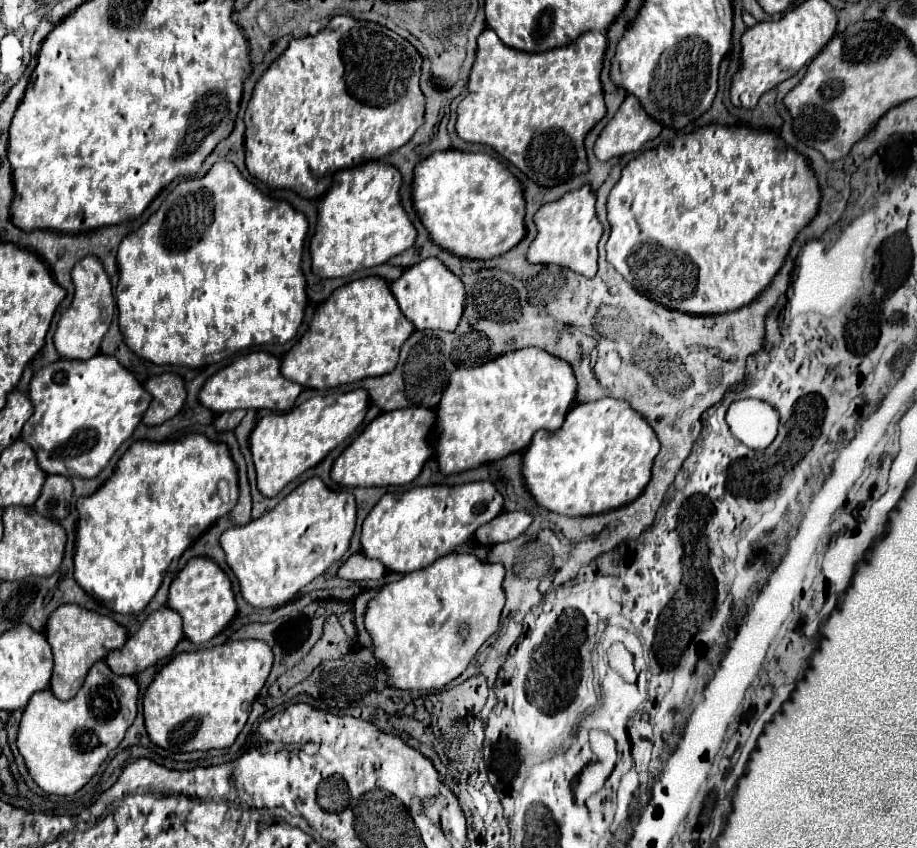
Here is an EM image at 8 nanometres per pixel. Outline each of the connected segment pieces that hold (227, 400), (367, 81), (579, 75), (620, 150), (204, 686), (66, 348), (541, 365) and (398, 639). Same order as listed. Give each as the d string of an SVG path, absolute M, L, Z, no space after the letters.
M251 352L251 354L237 356L229 366L215 372L199 390L197 400L199 404L203 404L215 414L231 412L237 408L245 408L245 410L247 408L253 408L253 410L269 408L269 410L285 412L293 408L299 392L301 392L299 384L281 376L279 360L275 356L267 352Z
M335 16L329 20L329 24L315 36L305 36L305 38L295 38L289 42L287 50L263 72L259 82L253 88L247 112L245 112L245 164L251 176L263 180L269 188L275 190L293 190L303 198L321 198L323 190L331 186L331 178L335 172L351 166L359 166L363 162L373 162L373 160L383 160L389 156L393 150L401 148L411 140L411 134L423 124L423 112L425 112L425 96L419 90L419 74L421 74L421 56L419 52L399 34L395 34L389 28L383 28L373 22L359 22L351 16Z
M485 28L477 38L477 56L469 72L467 96L457 106L459 138L495 148L539 186L559 186L579 174L585 174L589 170L583 146L585 134L605 116L603 88L599 80L605 46L605 34L593 30L581 34L567 46L531 54L505 46L493 30Z
M627 96L599 134L595 142L595 156L605 162L615 156L637 152L645 142L657 138L661 128L663 126L659 122L643 114L643 108L635 96Z
M255 640L225 642L209 650L175 656L155 674L143 698L149 738L169 752L229 748L243 730L251 704L263 688L271 666L271 648Z
M85 256L79 260L71 270L75 296L71 306L63 312L57 330L55 330L55 348L61 358L69 360L87 360L99 352L99 344L109 330L109 324L113 320L115 302L113 302L113 286L101 266L101 262L95 256Z
M521 348L499 358L475 366L471 370L455 370L435 410L433 450L443 474L479 468L481 464L501 460L513 452L525 450L537 430L555 430L563 424L567 410L575 404L577 380L571 366L541 348Z
M447 554L443 558L439 558L439 562L431 564L427 570L419 570L419 572L411 572L407 576L403 576L397 582L391 582L387 586L383 586L379 590L379 594L367 604L365 614L363 614L363 622L365 622L365 630L369 632L371 640L373 640L373 654L375 660L385 668L387 674L387 686L391 688L401 688L401 690L441 690L445 684L449 684L453 678L457 678L471 662L471 658L477 654L477 650L481 648L481 644L497 630L499 626L499 616L501 610L505 606L505 592L503 592L503 578L505 578L505 570L501 564L489 564L489 562L481 562L477 556L473 554Z

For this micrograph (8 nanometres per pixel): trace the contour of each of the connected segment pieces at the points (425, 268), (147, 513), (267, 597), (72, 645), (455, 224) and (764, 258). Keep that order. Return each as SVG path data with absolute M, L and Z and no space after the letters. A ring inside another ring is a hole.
M427 258L403 272L401 278L391 282L391 292L395 300L399 302L401 312L411 320L415 330L447 330L453 332L459 324L459 318L463 316L463 302L465 302L465 290L463 282L451 270L445 270L445 266L437 258Z
M187 434L187 436L183 436L183 438L175 440L175 442L149 442L149 440L135 442L123 454L123 458L117 462L117 468L115 468L113 476L103 486L99 486L91 496L81 496L77 500L79 520L77 520L77 544L75 544L75 580L79 582L79 586L89 596L93 596L95 600L99 600L101 604L105 604L113 612L119 612L119 614L139 614L139 612L143 612L143 608L149 604L149 600L159 590L165 572L169 568L177 566L177 560L191 546L191 542L195 542L209 526L215 524L217 518L221 518L223 514L227 514L227 510L231 510L231 506L235 506L237 494L239 494L237 492L237 466L235 466L233 458L229 454L229 448L225 444L211 442L203 434ZM219 480L227 480L227 484L229 484L229 498L227 500L221 500L217 496L217 484L219 484Z
M309 478L257 520L225 530L221 548L239 580L241 596L263 610L291 602L303 586L343 558L355 530L355 510L353 494L333 492L319 478Z
M77 604L59 606L47 620L45 632L47 642L53 650L53 674L49 688L59 700L71 700L83 686L89 668L97 660L103 660L111 650L117 650L127 642L127 630L121 624L117 624L109 616L85 610Z
M449 148L431 154L431 158L417 162L411 194L431 240L459 258L495 258L495 254L511 250L525 234L523 188L507 166L485 152Z
M719 124L703 126L691 134L677 136L669 144L659 144L653 150L645 150L643 154L639 154L635 160L631 160L623 168L621 180L613 186L609 200L607 200L607 216L609 216L609 224L611 224L611 236L607 240L607 260L639 294L647 296L649 300L653 300L665 308L685 312L685 314L697 314L697 316L725 314L725 312L747 306L747 302L753 302L769 286L771 278L783 266L783 260L785 260L795 236L817 214L819 200L821 200L821 192L819 192L815 174L813 174L807 158L801 156L799 152L795 152L793 148L789 148L775 132L755 130L755 128L747 128L747 126L719 126Z

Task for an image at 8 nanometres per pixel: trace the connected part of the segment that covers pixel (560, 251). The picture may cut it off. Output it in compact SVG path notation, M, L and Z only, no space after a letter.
M591 186L573 190L557 202L543 204L535 214L535 226L537 236L527 250L527 262L557 264L587 278L597 274L597 242L603 234L603 226L595 214L595 196Z

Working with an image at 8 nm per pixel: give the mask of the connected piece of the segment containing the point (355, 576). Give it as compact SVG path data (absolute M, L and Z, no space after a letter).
M363 554L349 556L337 570L337 576L343 580L379 580L383 574L383 564L379 560L369 560Z

